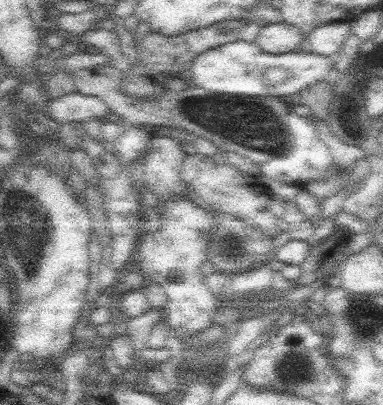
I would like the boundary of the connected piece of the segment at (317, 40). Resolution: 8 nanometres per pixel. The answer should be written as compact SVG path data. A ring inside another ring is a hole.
M352 20L333 21L315 28L308 37L314 54L333 58L352 31Z

